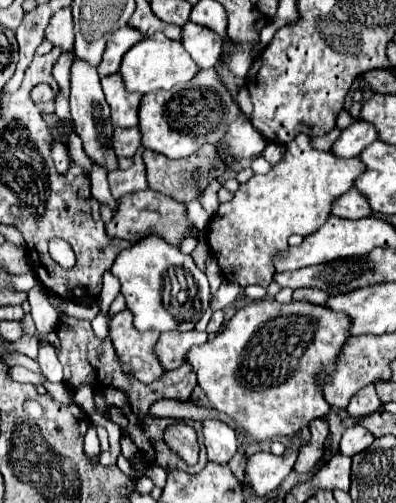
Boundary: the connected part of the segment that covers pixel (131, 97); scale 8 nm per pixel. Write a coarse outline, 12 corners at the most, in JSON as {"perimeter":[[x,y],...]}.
{"perimeter":[[121,77],[101,79],[113,127],[137,127],[143,95],[125,91]]}

